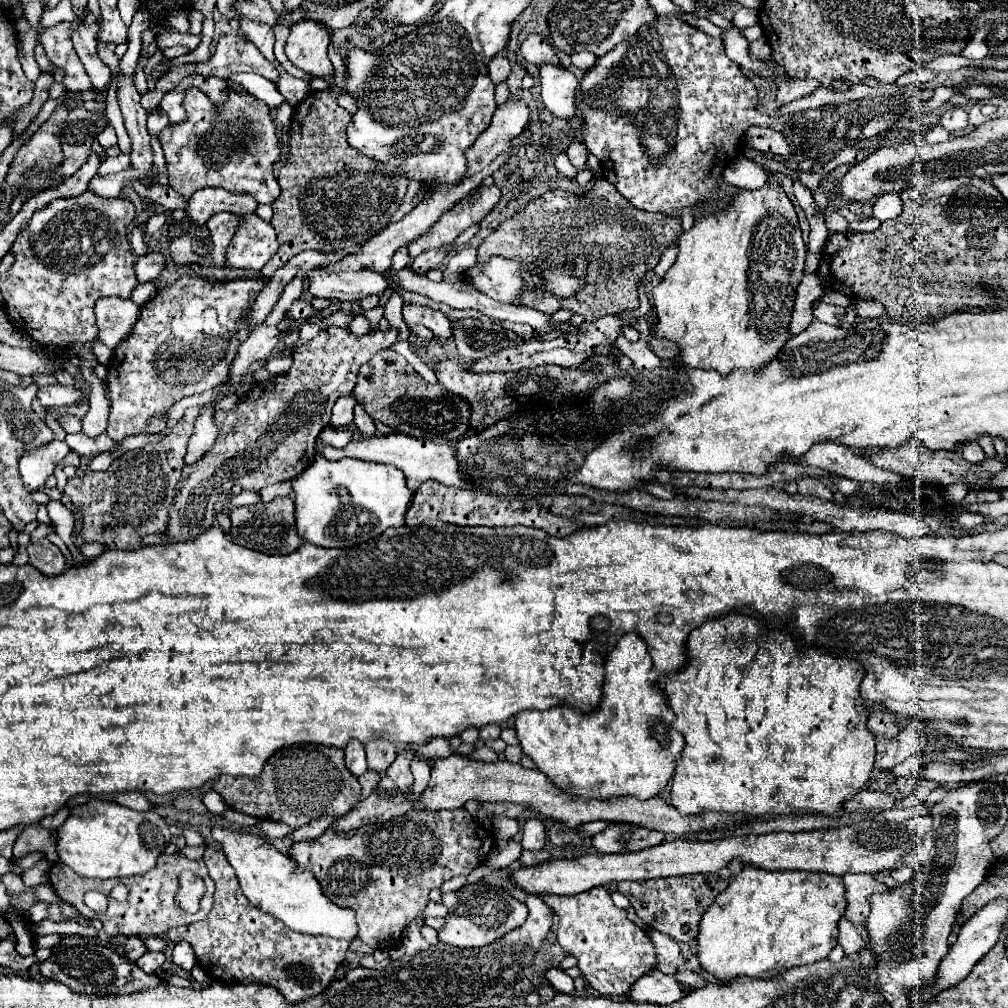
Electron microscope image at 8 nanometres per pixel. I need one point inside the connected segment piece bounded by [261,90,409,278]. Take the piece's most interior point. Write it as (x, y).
(331, 197)

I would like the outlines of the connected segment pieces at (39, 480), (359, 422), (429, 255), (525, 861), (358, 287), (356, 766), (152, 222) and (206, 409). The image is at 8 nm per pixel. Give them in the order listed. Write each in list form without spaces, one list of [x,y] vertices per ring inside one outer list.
[[[53,440],[53,444],[47,444],[47,448],[39,448],[37,452],[23,456],[19,464],[19,472],[25,490],[29,492],[39,490],[45,484],[45,480],[53,474],[55,466],[65,458],[67,452],[69,446],[65,442]]]
[[[357,404],[355,406],[355,420],[353,420],[353,424],[355,424],[355,428],[361,432],[359,436],[361,438],[369,438],[369,436],[373,436],[375,434],[375,424],[373,424],[373,420],[371,420],[371,416],[365,412],[365,408],[361,406],[361,404]]]
[[[451,244],[449,246],[443,246],[443,248],[437,248],[437,250],[429,250],[425,254],[421,254],[413,264],[411,264],[411,272],[419,274],[419,276],[425,276],[431,268],[439,266],[451,252]]]
[[[523,850],[519,862],[521,862],[523,866],[535,866],[535,864],[541,864],[541,862],[545,862],[545,860],[549,860],[549,858],[551,858],[551,856],[549,856],[545,850],[539,850],[539,852]]]
[[[309,272],[309,292],[313,296],[359,302],[369,296],[381,298],[389,282],[373,272]]]
[[[351,740],[345,748],[345,764],[353,776],[363,776],[367,772],[365,748],[359,740]]]
[[[156,213],[152,217],[149,218],[146,228],[145,228],[145,243],[149,244],[151,238],[152,238],[152,232],[156,232],[160,230],[162,225],[165,224],[165,215],[164,214],[158,214]]]
[[[211,402],[211,404],[205,404],[201,408],[201,416],[195,422],[195,430],[193,430],[193,436],[191,436],[189,446],[187,446],[185,464],[193,464],[193,460],[199,460],[209,450],[209,446],[217,440],[219,432],[217,432],[217,426],[213,424],[215,404],[217,402]]]

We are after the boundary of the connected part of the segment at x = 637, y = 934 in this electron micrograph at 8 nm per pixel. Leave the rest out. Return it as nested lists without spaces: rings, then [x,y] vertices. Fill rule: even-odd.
[[[597,886],[575,896],[545,894],[541,898],[559,916],[557,942],[567,954],[577,958],[577,966],[589,986],[601,996],[625,996],[625,992],[655,966],[657,956],[649,936],[627,918],[625,910],[613,904],[609,888]]]

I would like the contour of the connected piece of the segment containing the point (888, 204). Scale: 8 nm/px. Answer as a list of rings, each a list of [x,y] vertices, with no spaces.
[[[893,192],[881,194],[881,204],[877,202],[873,206],[873,216],[881,222],[895,220],[895,218],[899,218],[899,214],[901,214],[901,198],[899,198],[899,194],[893,194]]]

